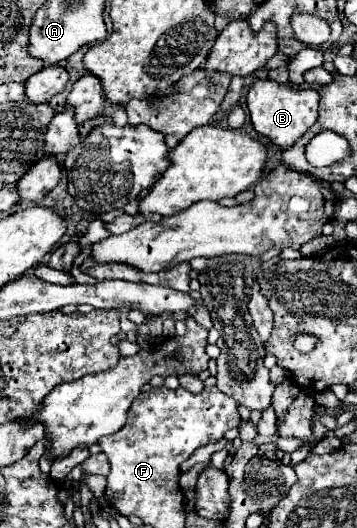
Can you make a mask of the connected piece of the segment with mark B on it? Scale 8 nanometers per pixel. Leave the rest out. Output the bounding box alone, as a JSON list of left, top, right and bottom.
[247,80,319,150]

